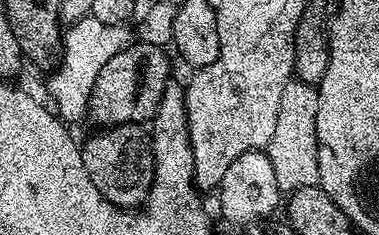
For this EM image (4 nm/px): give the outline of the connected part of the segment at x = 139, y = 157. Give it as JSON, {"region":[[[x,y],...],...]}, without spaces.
{"region":[[[121,123],[119,127],[100,129],[97,132],[97,135],[83,140],[80,149],[86,173],[90,173],[90,181],[94,181],[94,189],[98,189],[98,193],[102,193],[106,201],[118,208],[139,208],[148,198],[152,178],[158,166],[149,132],[139,123]]]}

